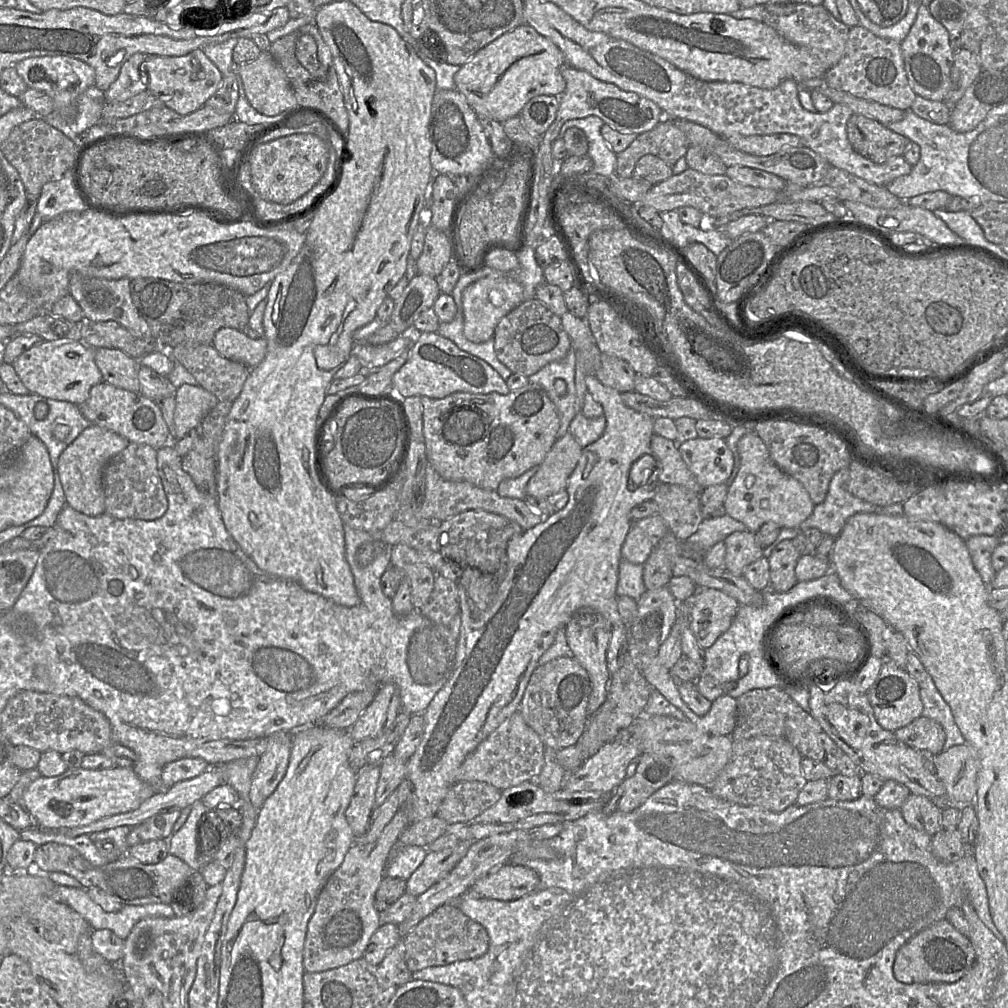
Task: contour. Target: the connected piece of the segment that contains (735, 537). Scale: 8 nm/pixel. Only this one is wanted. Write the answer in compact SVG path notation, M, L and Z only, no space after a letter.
M749 530L737 531L725 540L725 568L740 577L744 569L763 556L763 549L756 540L756 533Z

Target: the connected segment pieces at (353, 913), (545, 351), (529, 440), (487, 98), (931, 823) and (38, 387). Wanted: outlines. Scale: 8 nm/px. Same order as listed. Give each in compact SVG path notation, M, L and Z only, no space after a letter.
M400 805L380 837L372 844L354 843L340 867L329 877L307 926L303 951L306 972L323 972L363 957L372 935L381 926L380 912L375 907L375 895L385 877L390 852L397 845L406 825L406 812Z
M537 297L524 301L498 323L494 333L494 348L499 360L512 373L530 377L547 364L566 356L572 341L564 330L561 317L552 313Z
M530 383L508 394L457 392L445 398L421 397L423 432L428 463L446 480L468 482L476 487L497 491L505 479L521 476L537 468L557 440L560 418L553 401L539 385Z
M524 23L479 50L461 66L454 83L476 115L489 115L503 123L519 116L525 104L536 96L561 97L566 88L561 74L564 66L564 56L560 49Z
M910 793L900 808L911 827L934 836L941 830L941 809L930 799Z
M42 340L19 355L12 365L31 393L76 405L86 402L91 388L104 381L95 362L94 350L82 340Z

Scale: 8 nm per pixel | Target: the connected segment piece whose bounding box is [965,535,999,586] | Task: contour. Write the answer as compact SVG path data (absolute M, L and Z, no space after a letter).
M977 535L965 540L973 565L986 586L990 586L996 571L991 564L991 556L999 544L995 536Z

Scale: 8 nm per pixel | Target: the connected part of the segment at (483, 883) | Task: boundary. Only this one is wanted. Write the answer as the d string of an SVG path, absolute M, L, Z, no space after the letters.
M506 863L479 879L469 892L481 898L512 901L534 892L538 887L539 876L534 870Z

